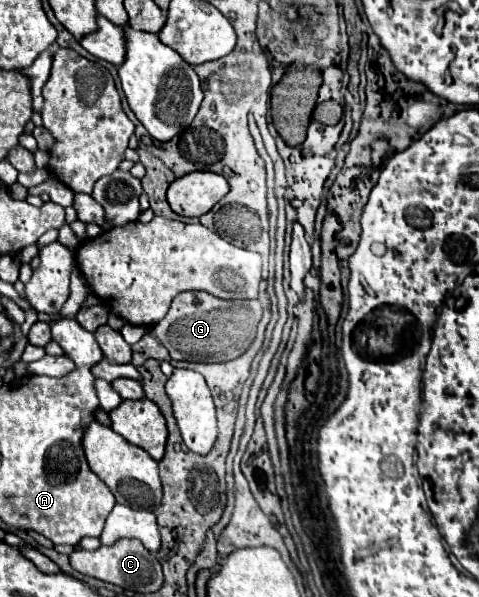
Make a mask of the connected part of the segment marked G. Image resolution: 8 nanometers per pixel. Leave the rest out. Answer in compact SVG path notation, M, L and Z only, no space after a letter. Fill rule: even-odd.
M181 292L175 296L167 316L155 324L153 332L169 350L171 360L225 362L241 356L255 338L261 320L259 300L219 300L205 292Z

